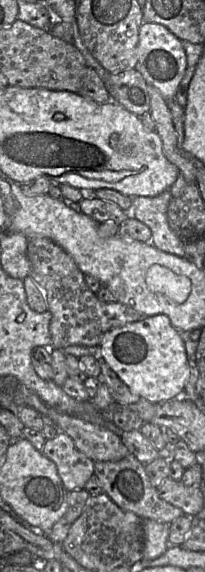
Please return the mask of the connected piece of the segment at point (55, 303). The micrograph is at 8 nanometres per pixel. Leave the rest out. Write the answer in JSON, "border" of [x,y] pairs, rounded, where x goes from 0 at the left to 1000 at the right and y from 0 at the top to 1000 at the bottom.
{"border":[[[137,414],[132,444],[146,483],[220,514],[234,542],[254,549],[239,577],[259,610],[332,605],[483,605],[502,587],[537,577],[702,556],[678,545],[585,528],[488,526],[415,493],[415,481],[288,427],[234,414]]]}

